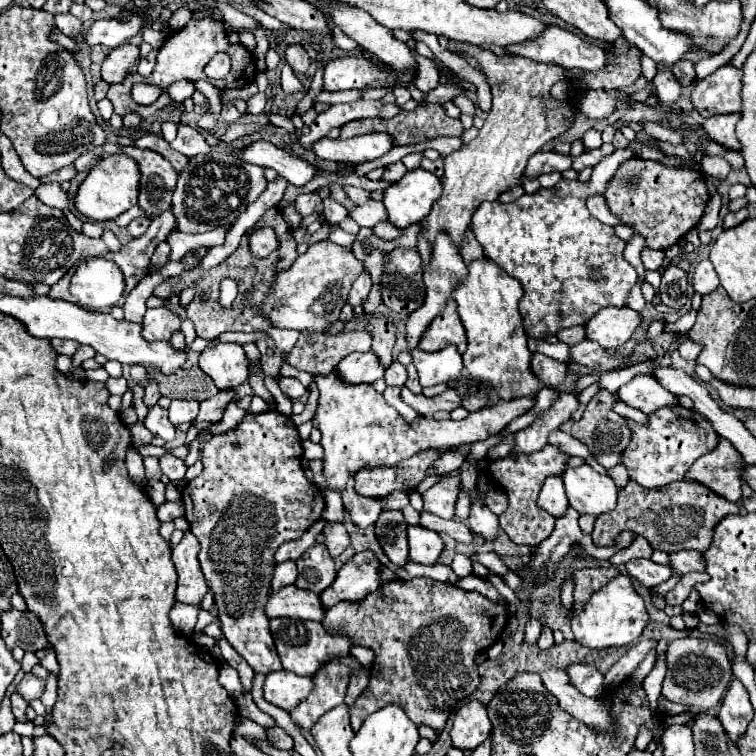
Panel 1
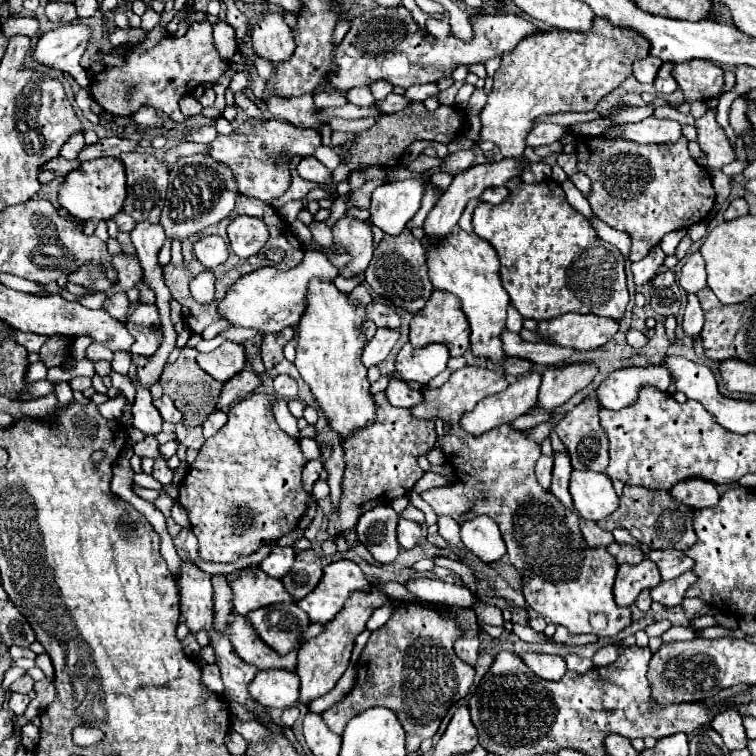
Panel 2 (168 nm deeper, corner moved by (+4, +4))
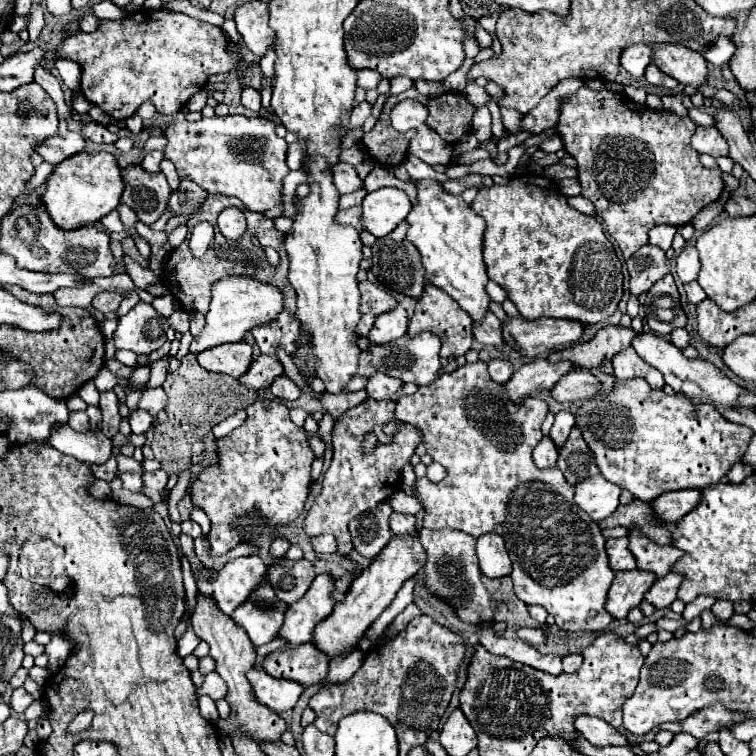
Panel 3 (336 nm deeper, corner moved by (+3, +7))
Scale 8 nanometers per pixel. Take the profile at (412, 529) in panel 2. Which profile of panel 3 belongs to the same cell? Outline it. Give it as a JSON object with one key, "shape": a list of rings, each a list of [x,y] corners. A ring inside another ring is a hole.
{"shape":[[[397,512],[391,514],[389,526],[391,526],[393,534],[397,534],[397,536],[405,536],[405,534],[413,536],[413,530],[417,530],[415,516],[411,516],[411,514],[397,514]]]}

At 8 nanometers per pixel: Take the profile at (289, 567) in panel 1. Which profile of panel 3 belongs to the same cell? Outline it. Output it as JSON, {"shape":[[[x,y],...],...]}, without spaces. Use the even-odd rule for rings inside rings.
{"shape":[[[275,536],[273,538],[273,542],[271,542],[271,548],[269,548],[269,552],[271,552],[271,556],[273,558],[283,558],[285,556],[285,552],[289,550],[289,542],[287,542],[287,538],[283,538],[283,536]]]}

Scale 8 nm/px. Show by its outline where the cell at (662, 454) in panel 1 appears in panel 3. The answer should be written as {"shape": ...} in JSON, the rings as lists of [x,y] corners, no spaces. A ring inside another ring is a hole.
{"shape":[[[643,378],[619,380],[611,390],[581,402],[575,414],[575,426],[595,456],[595,462],[605,480],[625,488],[643,502],[655,500],[663,492],[705,488],[721,482],[735,462],[739,462],[749,446],[753,430],[725,420],[713,406],[693,406],[685,396],[669,396],[663,390],[653,390]]]}

